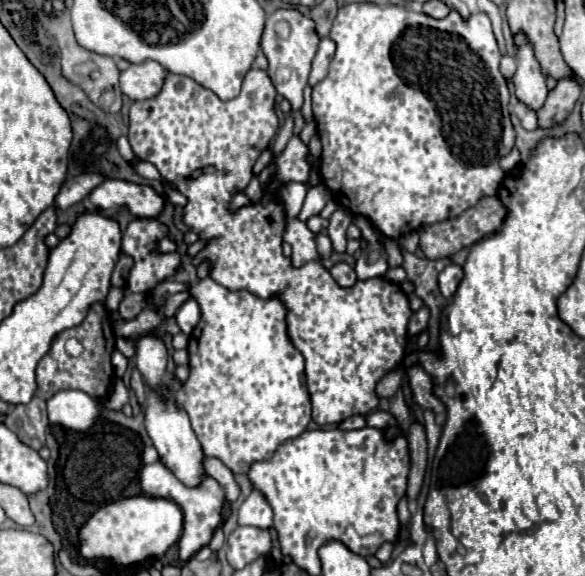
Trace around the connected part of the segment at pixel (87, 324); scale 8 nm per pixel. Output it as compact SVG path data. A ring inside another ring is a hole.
M96 303L96 305L92 305L92 309L82 325L66 329L56 335L50 351L38 363L36 395L40 395L42 399L50 399L54 393L58 393L62 389L80 389L80 391L88 393L90 397L106 397L108 387L112 385L112 379L114 379L114 367L112 367L112 359L110 359L114 347L116 347L116 335L114 335L108 311L104 309L104 303ZM68 337L76 337L84 343L84 353L80 357L70 357L64 351L64 341Z

